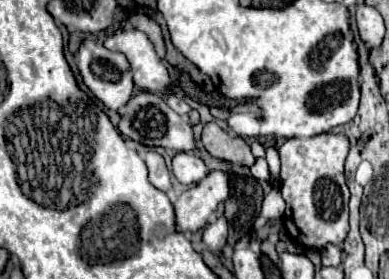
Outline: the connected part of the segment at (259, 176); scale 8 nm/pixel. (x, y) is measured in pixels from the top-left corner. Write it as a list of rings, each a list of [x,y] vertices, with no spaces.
[[[260,156],[260,158],[256,158],[256,162],[254,162],[254,166],[250,168],[250,172],[252,172],[252,176],[256,178],[256,180],[260,180],[260,182],[266,182],[268,186],[278,186],[278,180],[270,174],[270,168],[268,168],[268,162]]]

